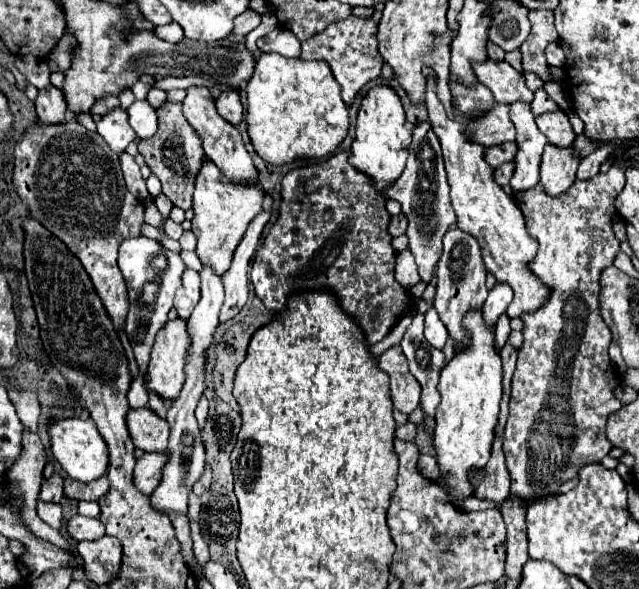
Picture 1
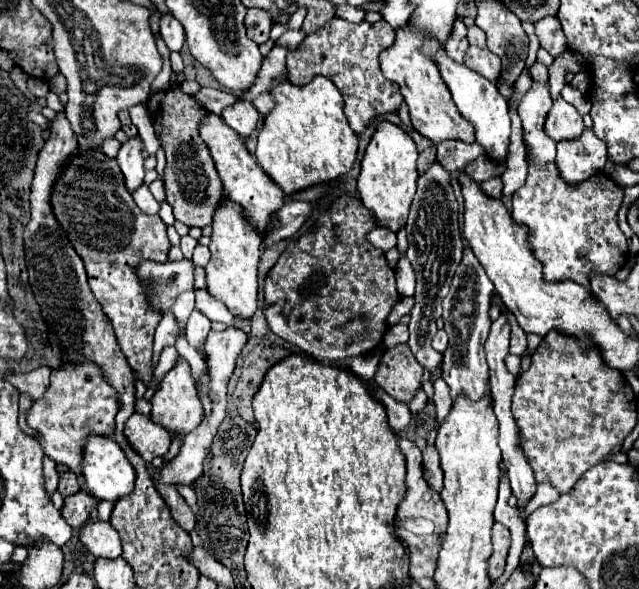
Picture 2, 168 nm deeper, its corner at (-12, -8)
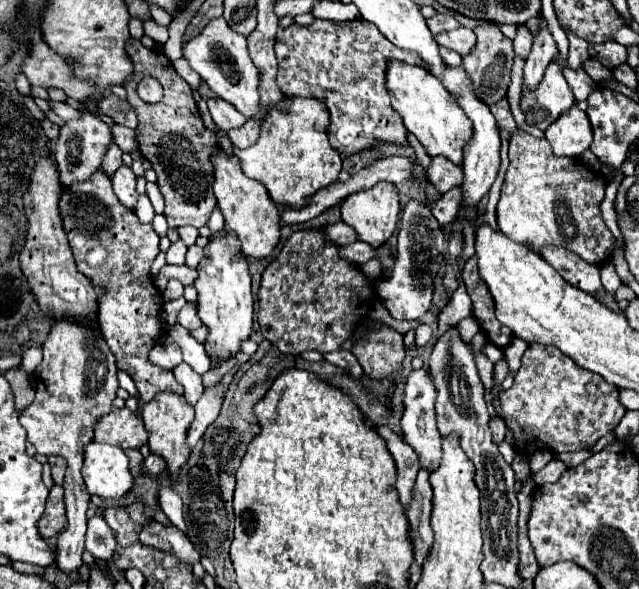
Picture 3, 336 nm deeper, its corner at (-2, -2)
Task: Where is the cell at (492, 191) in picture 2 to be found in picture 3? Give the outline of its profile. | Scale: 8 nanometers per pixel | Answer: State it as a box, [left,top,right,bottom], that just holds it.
[432,186,460,228]

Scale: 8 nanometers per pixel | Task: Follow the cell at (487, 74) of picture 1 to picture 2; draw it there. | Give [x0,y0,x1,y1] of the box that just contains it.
[464,46,504,84]

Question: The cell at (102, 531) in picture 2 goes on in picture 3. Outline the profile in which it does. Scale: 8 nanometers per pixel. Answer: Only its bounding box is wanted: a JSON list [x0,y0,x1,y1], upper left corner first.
[86,516,116,560]

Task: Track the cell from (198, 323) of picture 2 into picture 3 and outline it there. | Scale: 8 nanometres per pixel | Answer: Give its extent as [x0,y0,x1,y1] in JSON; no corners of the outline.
[170,326,210,374]

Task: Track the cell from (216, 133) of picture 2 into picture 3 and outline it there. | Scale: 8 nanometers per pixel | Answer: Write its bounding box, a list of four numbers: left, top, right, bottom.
[214,150,280,260]

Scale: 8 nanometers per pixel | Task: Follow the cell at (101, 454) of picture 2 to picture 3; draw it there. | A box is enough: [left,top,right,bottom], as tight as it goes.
[82,442,134,498]

